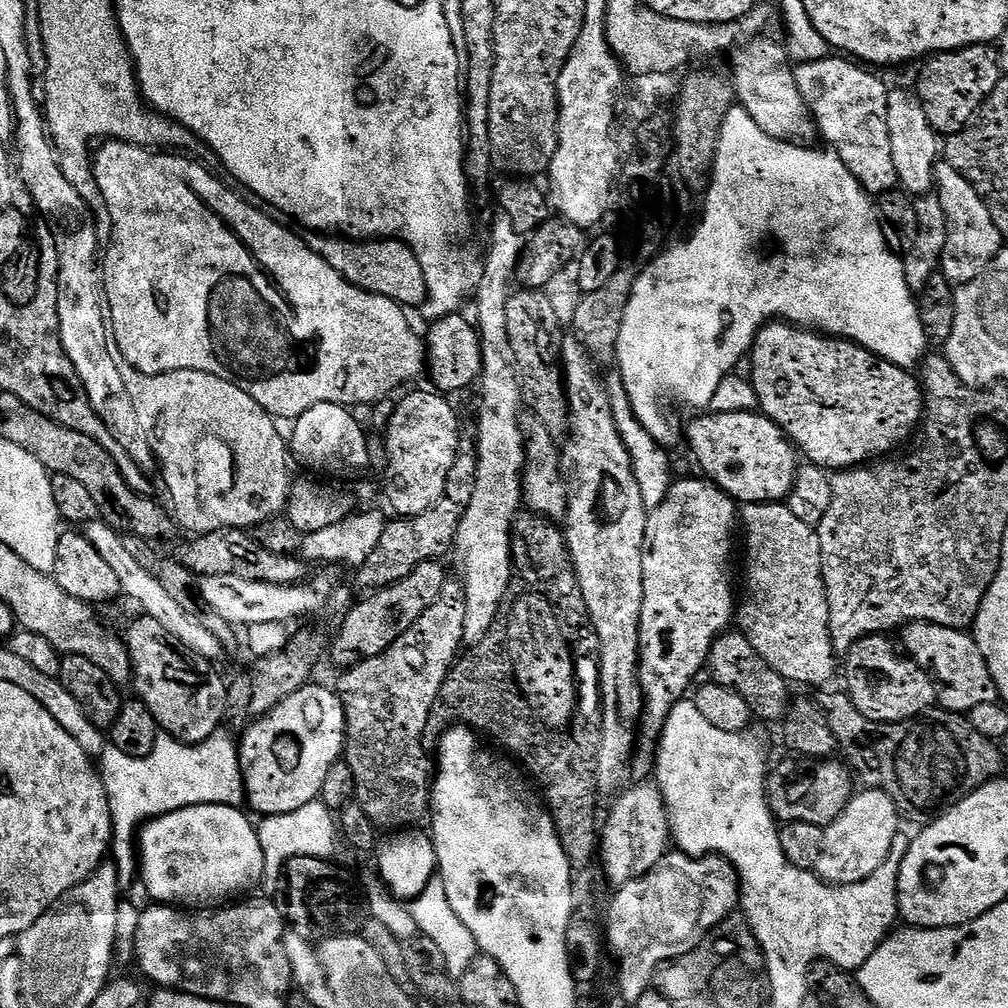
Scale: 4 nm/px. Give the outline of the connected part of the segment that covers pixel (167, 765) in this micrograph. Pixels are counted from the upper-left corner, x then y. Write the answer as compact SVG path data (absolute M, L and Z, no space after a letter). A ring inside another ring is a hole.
M218 731L200 744L188 744L183 740L177 740L174 736L162 734L156 740L154 750L146 758L134 758L130 754L122 754L122 750L117 748L105 747L104 753L98 758L98 771L104 783L106 798L110 802L113 841L135 841L145 822L179 808L199 804L243 805L246 793L244 775L240 769L240 749L237 741L235 739L232 741L226 732Z

